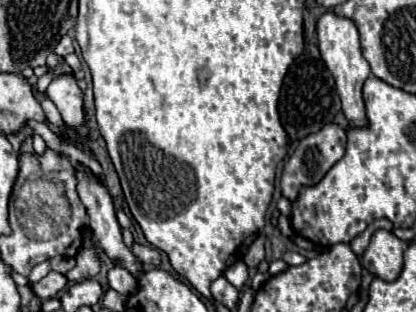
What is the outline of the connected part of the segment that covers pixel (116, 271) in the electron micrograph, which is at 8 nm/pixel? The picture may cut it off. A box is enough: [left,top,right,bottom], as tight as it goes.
[108,265,136,295]

